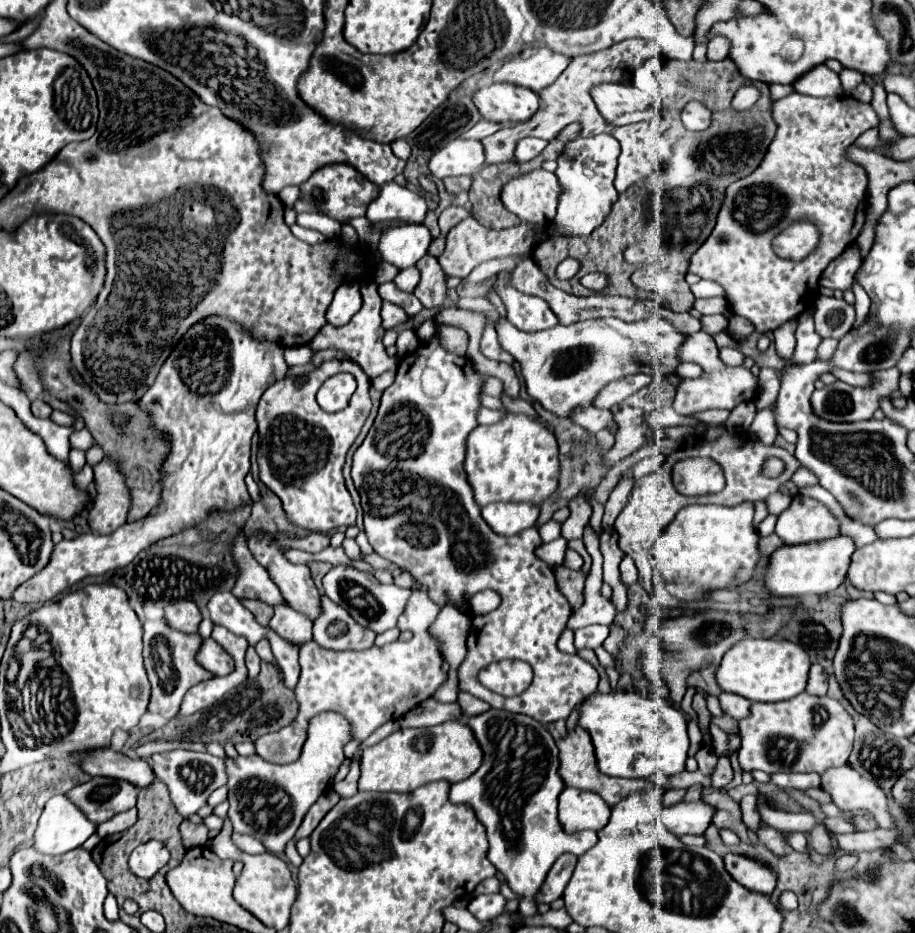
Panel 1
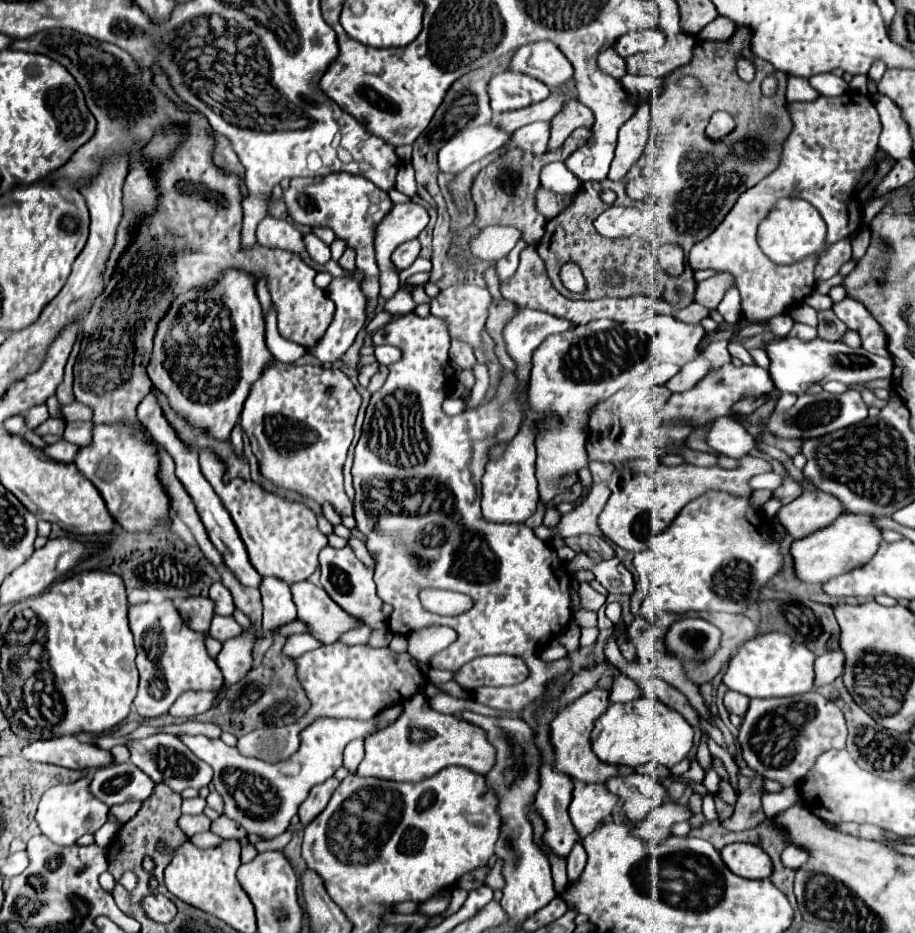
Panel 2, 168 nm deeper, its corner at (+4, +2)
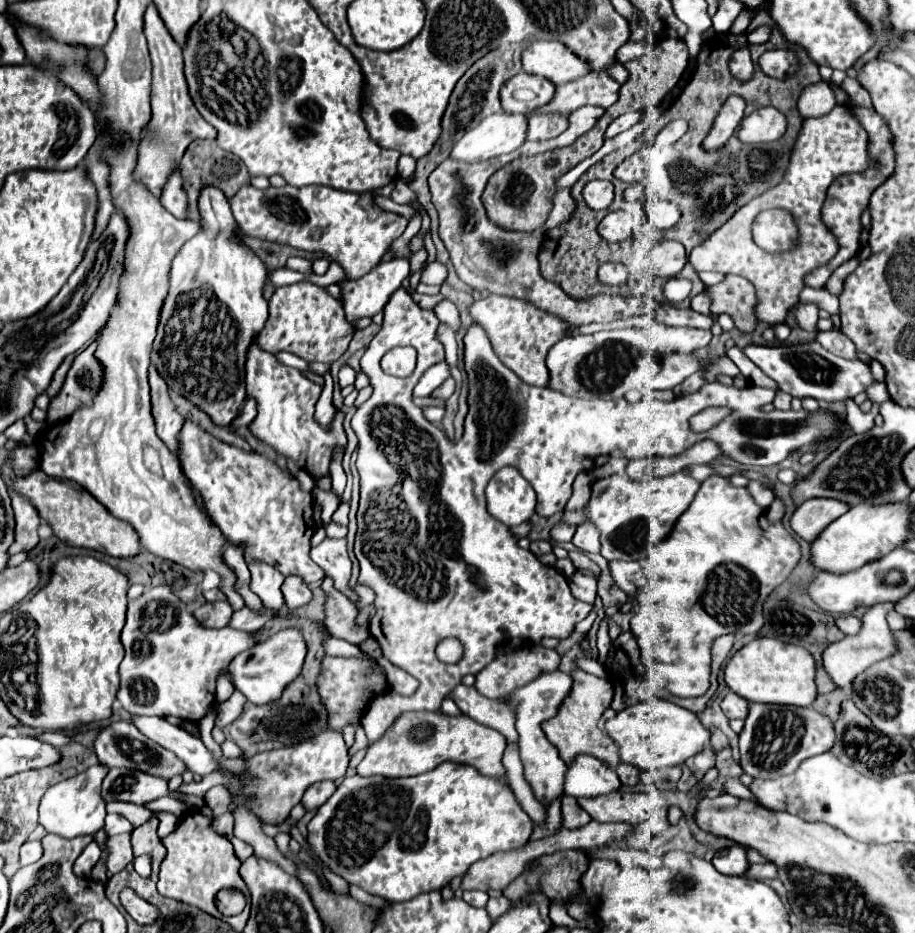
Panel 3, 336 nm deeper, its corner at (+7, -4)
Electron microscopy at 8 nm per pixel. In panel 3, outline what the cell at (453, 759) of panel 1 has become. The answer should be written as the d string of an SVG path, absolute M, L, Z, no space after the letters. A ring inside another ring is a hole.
M405 712L395 724L373 744L369 744L365 758L357 766L359 776L387 776L387 778L405 778L429 772L441 762L461 762L475 766L485 776L495 776L507 782L501 756L505 752L505 738L487 728L467 714L447 716L443 712Z

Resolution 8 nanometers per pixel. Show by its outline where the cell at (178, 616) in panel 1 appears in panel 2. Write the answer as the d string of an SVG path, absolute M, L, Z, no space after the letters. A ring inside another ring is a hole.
M190 596L186 598L182 604L176 606L176 610L180 612L184 624L192 630L198 632L206 632L208 630L208 622L212 620L212 600L202 598L202 596Z

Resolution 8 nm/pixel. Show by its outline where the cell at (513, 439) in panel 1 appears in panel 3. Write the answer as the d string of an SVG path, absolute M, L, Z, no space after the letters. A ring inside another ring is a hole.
M441 322L437 328L437 340L445 348L445 360L451 364L457 364L457 342L455 342L455 334L453 334L451 326Z

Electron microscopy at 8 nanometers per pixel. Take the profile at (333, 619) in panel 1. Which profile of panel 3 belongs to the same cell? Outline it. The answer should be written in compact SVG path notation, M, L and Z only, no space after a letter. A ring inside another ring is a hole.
M287 576L283 586L281 586L281 592L283 592L285 604L289 608L299 608L311 600L311 590L303 582L301 576Z

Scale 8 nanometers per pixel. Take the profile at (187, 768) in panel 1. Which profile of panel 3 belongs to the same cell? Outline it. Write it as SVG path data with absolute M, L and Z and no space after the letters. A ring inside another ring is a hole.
M113 722L109 726L105 726L99 736L93 742L95 752L99 756L99 762L109 766L109 768L133 768L133 770L143 770L155 776L163 776L165 780L169 780L173 774L183 774L187 768L185 764L181 764L181 760L177 760L177 756L173 756L173 752L161 748L159 744L153 744L153 740L149 740L147 736L141 736L141 732L137 732L137 728L133 728L133 724L129 722Z

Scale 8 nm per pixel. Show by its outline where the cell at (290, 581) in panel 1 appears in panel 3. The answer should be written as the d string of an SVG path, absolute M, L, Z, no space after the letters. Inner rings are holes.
M185 420L181 428L177 454L213 522L229 536L229 542L245 544L245 560L265 560L281 574L297 574L307 584L325 578L325 572L309 558L309 538L315 532L315 500L311 492L301 490L293 476L287 476L265 456L217 440L191 420Z

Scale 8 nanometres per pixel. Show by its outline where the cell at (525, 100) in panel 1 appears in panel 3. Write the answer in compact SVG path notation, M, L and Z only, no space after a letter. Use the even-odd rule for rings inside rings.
M519 72L501 88L501 106L513 114L533 114L537 108L549 104L555 96L555 84L543 76Z

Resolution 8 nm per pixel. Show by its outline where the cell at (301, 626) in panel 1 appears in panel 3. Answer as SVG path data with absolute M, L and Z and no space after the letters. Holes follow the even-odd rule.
M259 560L247 562L247 566L249 566L249 572L251 572L249 588L261 598L261 602L267 608L279 610L285 604L283 594L281 594L281 584L283 584L285 576L281 572L277 572L277 568L273 568L265 562L259 562Z

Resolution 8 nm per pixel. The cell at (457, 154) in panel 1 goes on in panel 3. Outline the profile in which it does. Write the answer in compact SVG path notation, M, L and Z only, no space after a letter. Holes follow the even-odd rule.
M497 112L487 116L477 128L465 132L455 144L451 158L477 162L517 150L527 138L527 118L523 114Z

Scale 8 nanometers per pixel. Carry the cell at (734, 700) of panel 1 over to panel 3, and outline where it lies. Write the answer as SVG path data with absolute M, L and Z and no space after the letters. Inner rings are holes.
M729 692L725 696L725 700L721 702L721 708L723 708L727 718L741 718L741 720L745 720L747 712L749 712L749 702L745 698L737 696L735 692Z

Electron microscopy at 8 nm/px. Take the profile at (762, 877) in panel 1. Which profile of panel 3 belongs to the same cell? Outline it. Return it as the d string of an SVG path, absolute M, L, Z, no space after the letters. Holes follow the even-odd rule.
M729 846L729 848L717 850L711 864L727 876L743 876L743 872L749 866L743 846Z

